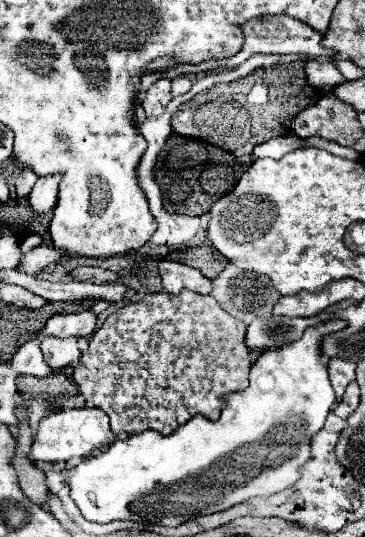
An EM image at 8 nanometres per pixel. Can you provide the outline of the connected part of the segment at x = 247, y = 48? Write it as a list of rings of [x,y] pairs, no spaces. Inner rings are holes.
[[[263,16],[257,20],[249,20],[245,24],[245,42],[243,48],[229,60],[223,60],[223,66],[235,66],[245,62],[249,56],[253,54],[305,54],[311,58],[321,58],[321,56],[333,56],[337,52],[327,50],[325,46],[321,46],[323,34],[319,34],[317,30],[313,30],[309,24],[295,20],[291,16]]]

